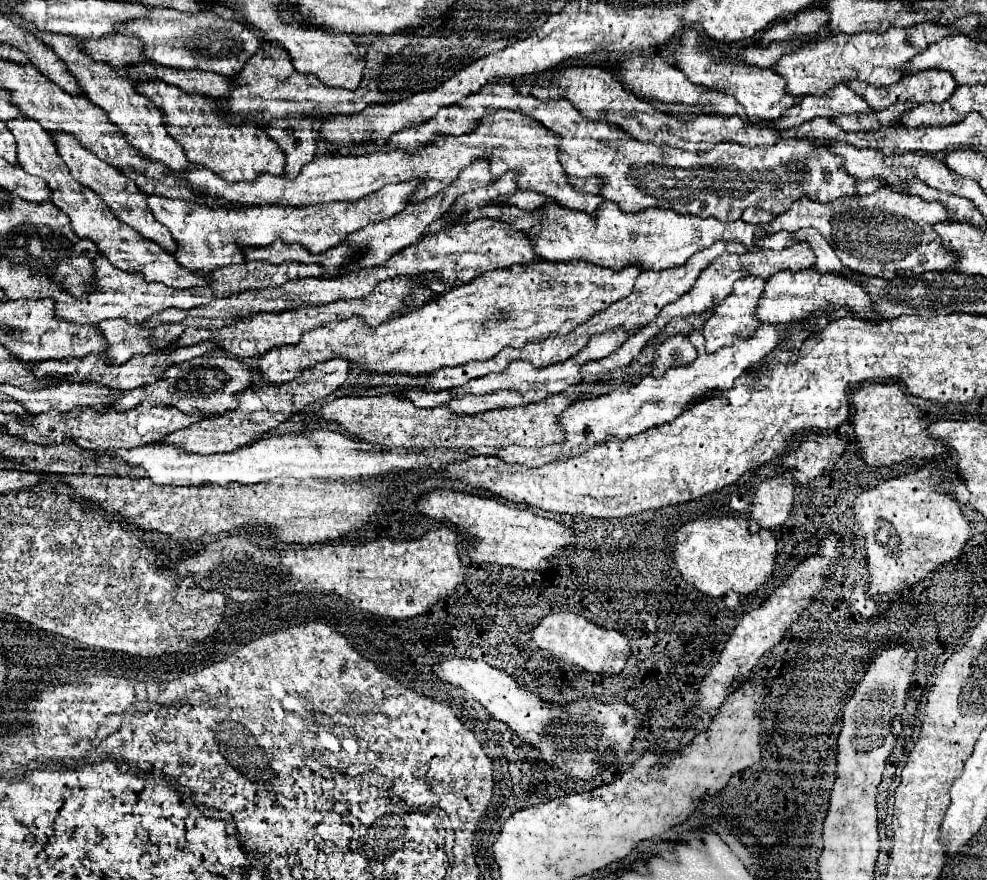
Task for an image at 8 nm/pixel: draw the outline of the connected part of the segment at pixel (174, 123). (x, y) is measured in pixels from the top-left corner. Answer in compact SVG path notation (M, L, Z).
M162 82L136 84L136 88L146 92L146 98L150 98L150 102L164 114L166 132L182 144L186 158L192 164L204 166L228 182L252 182L264 172L272 176L284 172L284 152L272 138L266 136L262 126L248 122L234 124L230 116L222 116L218 98L188 94Z

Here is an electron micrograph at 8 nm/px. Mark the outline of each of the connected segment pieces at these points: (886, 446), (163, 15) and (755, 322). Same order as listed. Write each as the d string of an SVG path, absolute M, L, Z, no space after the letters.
M864 382L856 390L852 390L852 404L856 408L854 414L854 432L860 444L860 452L870 466L890 466L902 462L910 456L930 458L934 454L948 452L945 443L922 434L922 412L912 406L898 384L884 382Z
M154 8L150 16L130 20L120 28L122 34L130 34L142 40L144 54L148 60L170 66L170 68L200 68L218 72L224 76L234 76L238 68L260 48L260 40L254 30L236 20L224 20L212 10L202 10L196 14L178 12L170 8Z
M750 276L750 278L742 278L734 284L734 290L732 294L722 300L722 304L718 304L712 312L712 316L706 320L704 324L704 340L706 340L706 352L714 352L718 350L720 346L726 346L732 342L732 336L740 334L740 336L750 336L758 326L760 326L760 320L754 316L754 310L758 306L758 298L762 296L764 292L764 282L762 278L756 278L756 276Z

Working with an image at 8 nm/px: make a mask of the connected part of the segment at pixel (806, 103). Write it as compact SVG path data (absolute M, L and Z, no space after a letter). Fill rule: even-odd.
M838 84L838 88L832 88L826 96L804 96L798 98L798 102L786 110L786 116L782 120L774 120L774 124L766 124L766 128L794 128L800 126L806 120L812 120L816 116L840 116L840 114L854 114L854 112L870 112L870 106L854 94L846 84Z

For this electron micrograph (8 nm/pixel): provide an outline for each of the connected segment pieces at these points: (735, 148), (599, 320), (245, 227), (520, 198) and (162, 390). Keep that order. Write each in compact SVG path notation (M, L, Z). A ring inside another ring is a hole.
M510 82L486 84L482 92L462 98L462 104L442 108L434 120L426 120L426 124L418 124L418 128L402 128L402 132L394 134L394 140L380 144L380 150L414 152L434 138L450 134L458 136L474 130L484 114L492 114L500 108L522 112L544 124L548 130L560 134L564 142L560 142L558 148L564 170L576 178L602 176L602 180L606 180L606 184L602 184L602 196L616 202L624 212L640 212L650 206L660 206L680 214L696 214L702 218L714 216L722 222L730 222L738 220L750 206L782 214L794 200L804 196L816 202L830 202L840 196L854 194L856 180L842 168L842 158L830 154L822 148L822 144L818 144L818 140L778 140L766 148L720 142L708 152L682 154L678 148L670 148L668 152L662 146L634 140L628 132L624 132L624 128L608 124L606 118L596 122L586 120L586 116L582 116L570 100L546 102L534 96L524 96ZM814 146L820 148L814 150Z
M714 242L710 248L706 248L706 250L698 252L698 254L694 254L684 266L674 266L674 268L666 268L666 270L644 270L644 272L638 276L638 280L636 280L634 290L632 290L630 296L626 296L626 298L614 302L614 304L610 304L606 310L596 312L596 314L588 320L588 340L590 340L590 336L594 336L594 334L602 334L602 332L608 332L608 330L614 330L614 328L622 328L622 330L626 330L626 332L638 332L638 330L642 330L646 324L650 324L650 322L656 320L658 312L660 312L666 304L674 302L674 300L678 300L682 294L686 294L686 292L694 286L698 274L700 274L714 258L718 258L718 256L724 254L724 252L744 254L744 252L748 252L748 250L746 250L742 244L736 244L736 242Z
M414 182L404 184L386 184L378 192L364 196L358 202L350 204L320 204L314 208L290 208L290 206L218 206L210 208L208 204L192 204L188 200L170 200L158 194L148 198L148 208L154 212L154 218L162 222L174 236L178 244L176 260L186 270L214 270L216 266L246 264L242 248L260 248L272 244L274 240L286 240L290 244L302 244L310 254L326 252L342 244L348 234L364 228L370 222L380 222L390 216L396 216L406 208L408 198L414 192Z
M522 190L522 192L516 192L514 196L506 196L506 198L500 198L504 204L514 204L522 210L534 210L534 208L542 208L544 202L546 202L546 196L544 194L538 194L538 192L530 192L530 190Z
M206 354L194 360L188 360L186 364L170 366L164 372L162 380L148 384L146 388L134 388L130 392L118 392L118 390L110 390L110 392L118 396L118 404L114 404L114 410L130 410L142 404L144 400L156 400L166 406L174 406L186 414L202 412L202 416L210 416L210 414L224 414L228 410L234 410L236 408L234 394L252 386L252 382L254 382L252 370L242 360L230 358L230 356Z

